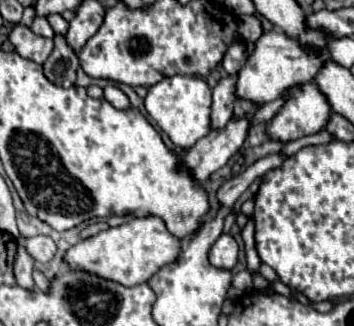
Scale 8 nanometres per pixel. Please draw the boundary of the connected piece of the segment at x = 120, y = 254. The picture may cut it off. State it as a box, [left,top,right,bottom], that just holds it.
[66,216,180,286]

